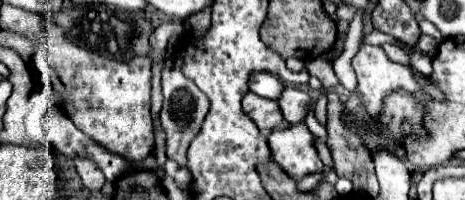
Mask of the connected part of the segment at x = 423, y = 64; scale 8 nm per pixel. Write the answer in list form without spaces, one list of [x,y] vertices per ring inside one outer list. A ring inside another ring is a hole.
[[[415,48],[415,54],[411,54],[411,62],[413,62],[413,66],[415,66],[419,72],[423,72],[427,78],[431,78],[431,76],[433,76],[431,58],[429,58],[429,56],[425,56],[421,50],[417,50],[417,48]]]

